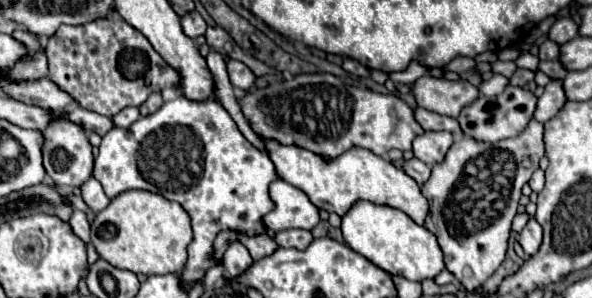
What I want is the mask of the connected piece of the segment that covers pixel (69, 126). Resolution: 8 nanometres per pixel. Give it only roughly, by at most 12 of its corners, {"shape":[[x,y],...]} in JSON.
{"shape":[[70,119],[42,131],[42,165],[56,185],[92,177],[86,131]]}

